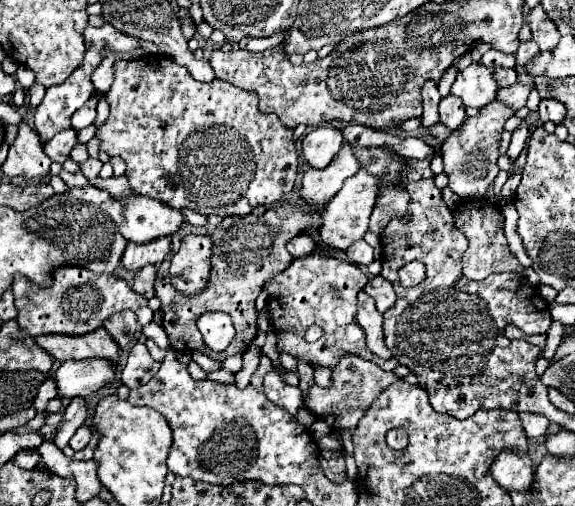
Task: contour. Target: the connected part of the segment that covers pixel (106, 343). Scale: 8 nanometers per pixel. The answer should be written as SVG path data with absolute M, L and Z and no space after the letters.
M103 327L83 337L39 337L37 345L43 347L55 361L105 359L115 363L121 351Z

